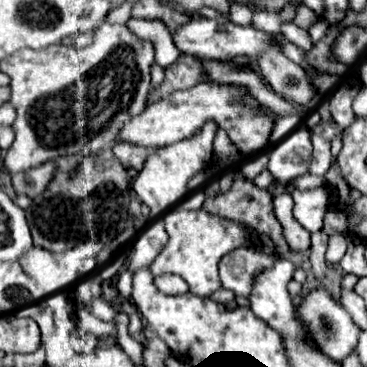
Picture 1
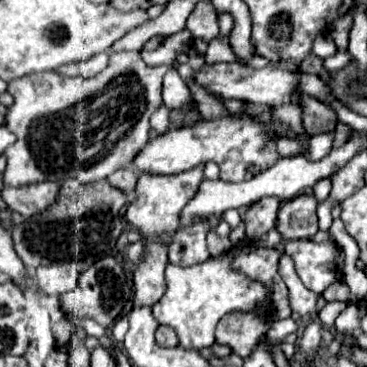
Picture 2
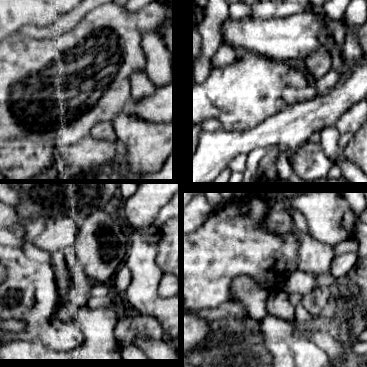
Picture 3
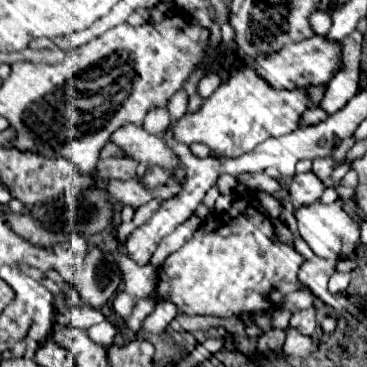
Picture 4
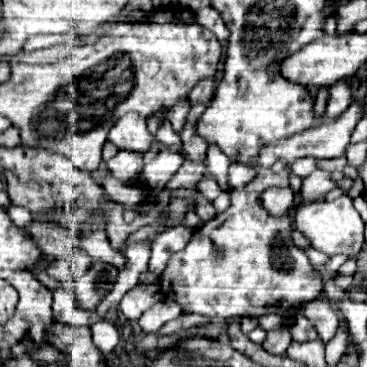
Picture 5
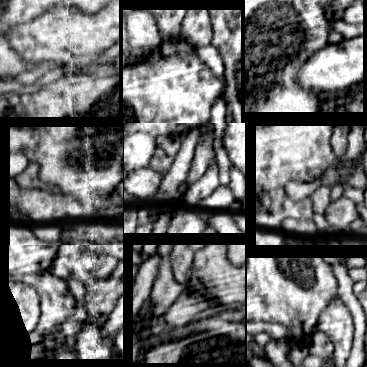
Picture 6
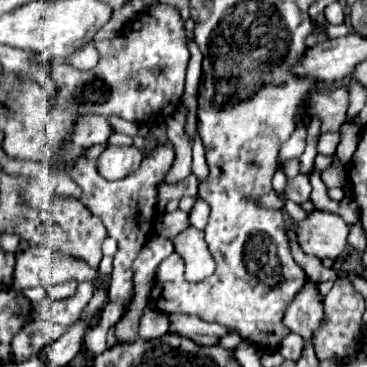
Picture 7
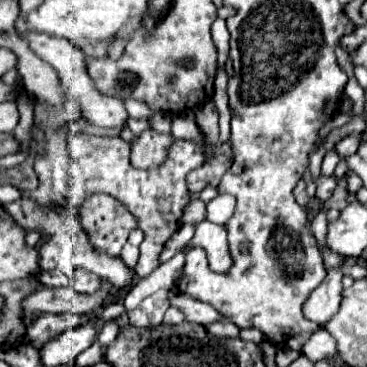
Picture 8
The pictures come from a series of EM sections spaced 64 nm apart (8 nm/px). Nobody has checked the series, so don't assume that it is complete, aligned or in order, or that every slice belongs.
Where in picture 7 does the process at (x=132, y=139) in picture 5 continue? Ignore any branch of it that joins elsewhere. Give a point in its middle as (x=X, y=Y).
(x=91, y=131)

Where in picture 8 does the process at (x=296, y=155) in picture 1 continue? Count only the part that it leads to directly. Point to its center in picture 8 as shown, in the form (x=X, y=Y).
(x=325, y=185)

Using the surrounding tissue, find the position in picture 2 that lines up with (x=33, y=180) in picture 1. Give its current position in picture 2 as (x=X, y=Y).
(x=26, y=200)

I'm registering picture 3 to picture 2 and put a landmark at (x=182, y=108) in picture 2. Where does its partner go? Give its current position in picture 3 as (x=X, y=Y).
(x=159, y=59)

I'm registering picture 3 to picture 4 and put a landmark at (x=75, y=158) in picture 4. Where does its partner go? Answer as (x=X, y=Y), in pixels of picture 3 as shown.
(x=65, y=138)

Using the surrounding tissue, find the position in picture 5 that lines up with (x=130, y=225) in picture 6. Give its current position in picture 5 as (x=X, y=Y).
(x=119, y=236)

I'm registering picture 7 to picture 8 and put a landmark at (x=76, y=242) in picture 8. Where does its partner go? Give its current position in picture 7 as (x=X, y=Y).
(x=54, y=255)

